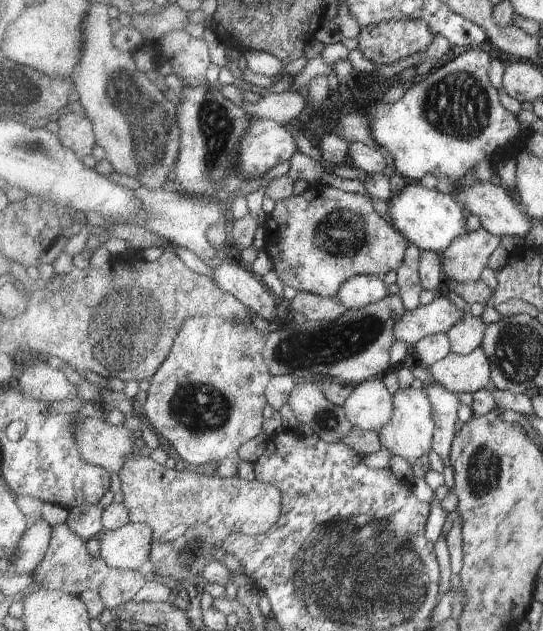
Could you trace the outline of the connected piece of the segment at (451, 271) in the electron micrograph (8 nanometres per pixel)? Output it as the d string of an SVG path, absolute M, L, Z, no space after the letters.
M483 227L459 236L442 255L447 280L459 283L478 281L488 267L488 257L500 247L500 241L499 236Z

